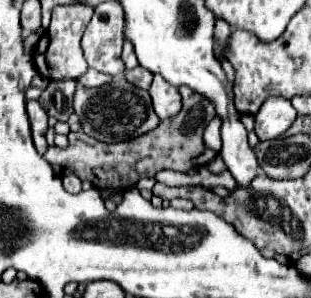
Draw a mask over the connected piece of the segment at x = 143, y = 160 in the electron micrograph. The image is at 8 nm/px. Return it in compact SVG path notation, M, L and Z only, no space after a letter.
M179 87L179 93L183 97L181 111L171 119L171 127L167 129L167 123L159 123L149 133L135 137L131 141L123 143L111 143L103 145L101 141L93 141L83 131L69 133L69 147L49 147L43 155L49 165L53 167L55 175L63 177L65 173L73 171L81 179L89 179L97 189L113 189L113 191L125 191L129 185L137 183L141 177L153 177L161 169L173 169L173 171L189 171L197 165L205 165L205 157L201 157L207 147L203 143L203 129L207 123L215 117L215 109L211 109L211 103L207 99L199 97L199 93Z

